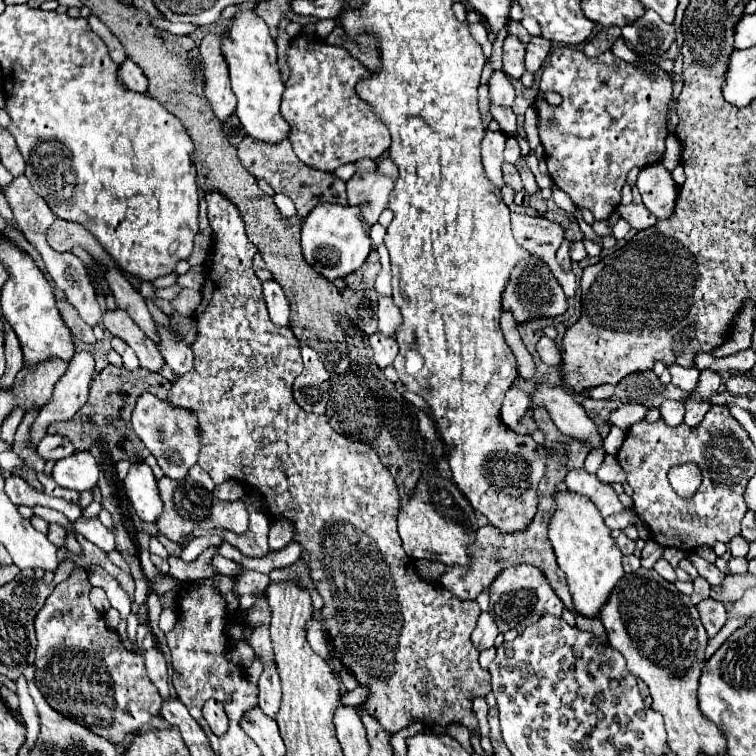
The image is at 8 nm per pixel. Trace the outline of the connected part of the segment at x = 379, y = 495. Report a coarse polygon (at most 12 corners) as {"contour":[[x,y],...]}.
{"contour":[[209,193],[199,467],[289,519],[387,733],[479,731],[481,615],[419,579],[369,445],[295,403],[241,213]]}

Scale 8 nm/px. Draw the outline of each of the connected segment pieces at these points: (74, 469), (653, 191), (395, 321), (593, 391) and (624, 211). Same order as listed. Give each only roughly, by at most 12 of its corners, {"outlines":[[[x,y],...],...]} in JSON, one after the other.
{"outlines":[[[87,451],[57,461],[51,477],[81,493],[97,485],[97,467]],[[661,163],[639,171],[643,205],[657,219],[673,215],[677,185]],[[379,299],[381,335],[393,337],[401,325],[403,315],[393,299]],[[599,385],[587,391],[591,399],[607,399],[613,385]],[[621,205],[621,217],[643,231],[657,219],[643,205]]]}

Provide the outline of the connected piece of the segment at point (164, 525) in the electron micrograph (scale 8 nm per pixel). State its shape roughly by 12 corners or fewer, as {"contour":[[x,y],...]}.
{"contour":[[159,479],[159,533],[249,527],[245,501],[221,501],[193,479]]}

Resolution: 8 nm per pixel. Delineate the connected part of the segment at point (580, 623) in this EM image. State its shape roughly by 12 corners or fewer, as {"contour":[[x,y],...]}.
{"contour":[[577,617],[577,627],[591,631],[599,641],[607,643],[605,627],[599,619]]}

